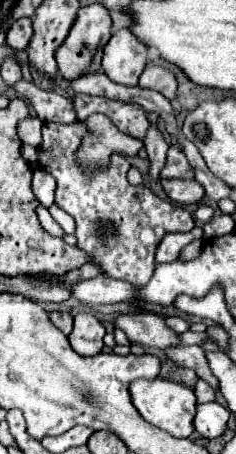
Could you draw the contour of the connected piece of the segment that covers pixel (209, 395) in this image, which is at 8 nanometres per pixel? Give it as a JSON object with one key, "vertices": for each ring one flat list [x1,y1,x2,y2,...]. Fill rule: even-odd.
{"vertices":[[199,379,194,387,195,395,199,403,207,403,215,399,215,389,209,387,209,384,202,379]]}

